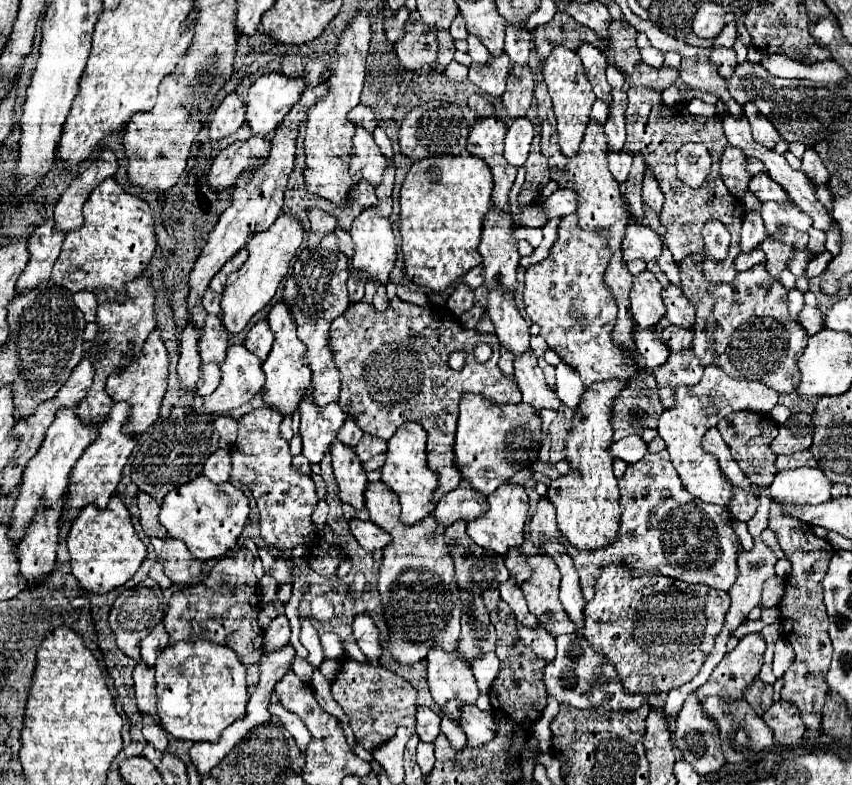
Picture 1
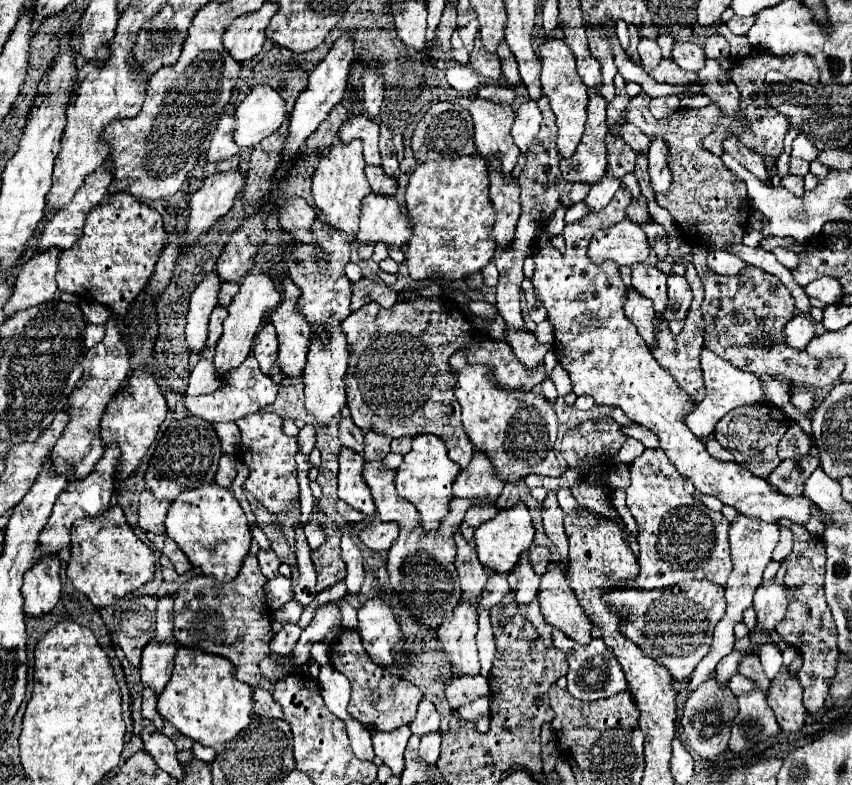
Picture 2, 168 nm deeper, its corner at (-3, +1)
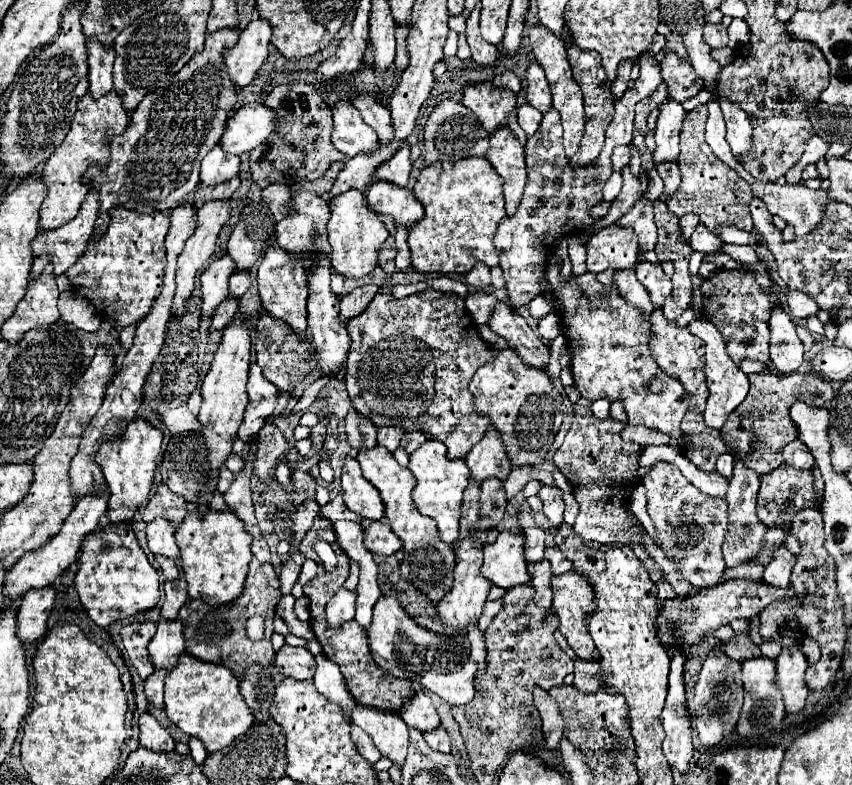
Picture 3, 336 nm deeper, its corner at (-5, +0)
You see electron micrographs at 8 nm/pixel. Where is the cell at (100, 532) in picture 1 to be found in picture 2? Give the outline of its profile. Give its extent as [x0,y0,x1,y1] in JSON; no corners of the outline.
[67,504,155,608]

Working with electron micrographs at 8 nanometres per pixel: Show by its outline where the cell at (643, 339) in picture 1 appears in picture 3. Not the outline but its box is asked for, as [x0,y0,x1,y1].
[613,267,655,317]

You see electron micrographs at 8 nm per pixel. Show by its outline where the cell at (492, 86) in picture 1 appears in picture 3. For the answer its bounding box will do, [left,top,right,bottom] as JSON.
[465,3,497,67]

